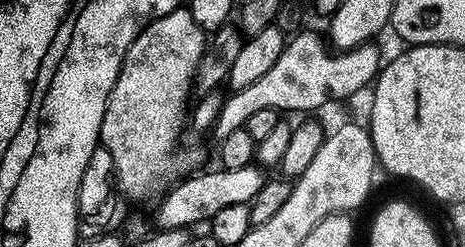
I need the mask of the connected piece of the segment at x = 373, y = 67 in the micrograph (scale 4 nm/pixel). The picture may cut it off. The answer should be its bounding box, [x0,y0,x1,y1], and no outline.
[213,31,381,143]

